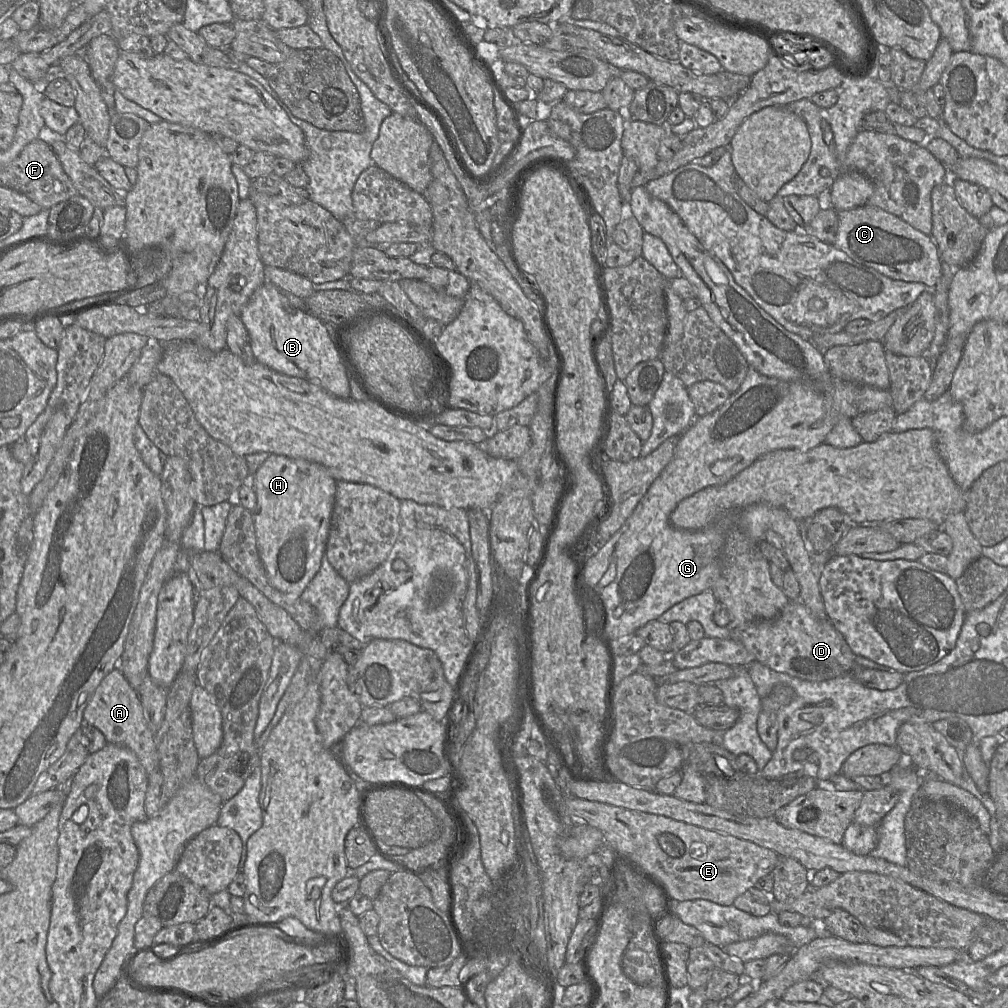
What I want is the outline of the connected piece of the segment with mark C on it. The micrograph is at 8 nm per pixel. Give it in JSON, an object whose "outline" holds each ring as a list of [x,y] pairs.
{"outline":[[[875,206],[837,211],[838,230],[833,246],[845,252],[857,263],[873,268],[893,279],[921,282],[933,289],[941,274],[941,259],[931,236],[913,228],[899,217]]]}

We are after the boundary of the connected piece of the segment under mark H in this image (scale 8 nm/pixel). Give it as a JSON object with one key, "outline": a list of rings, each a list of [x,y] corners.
{"outline":[[[270,454],[253,477],[249,478],[249,482],[257,497],[256,510],[253,512],[257,549],[269,581],[280,592],[301,597],[319,571],[325,555],[337,481],[318,463]]]}

